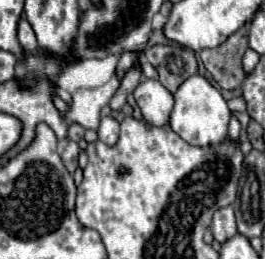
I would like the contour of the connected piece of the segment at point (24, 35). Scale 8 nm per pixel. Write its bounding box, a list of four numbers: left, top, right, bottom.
[19,16,37,52]

